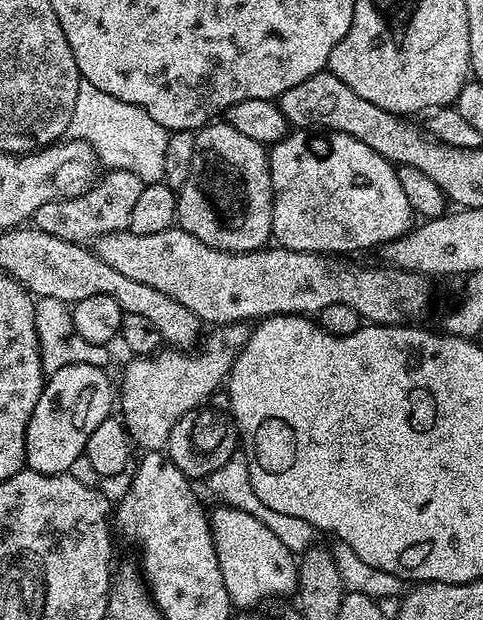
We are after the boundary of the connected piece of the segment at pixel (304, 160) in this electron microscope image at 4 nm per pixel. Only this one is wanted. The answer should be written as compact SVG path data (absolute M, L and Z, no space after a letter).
M291 131L287 136L275 145L270 146L269 156L271 159L271 190L273 191L273 223L271 232L274 240L282 248L292 249L298 253L322 253L324 255L355 255L358 249L371 249L382 247L387 242L404 237L408 229L413 225L413 214L409 207L409 199L405 199L405 191L401 191L401 179L397 179L395 174L396 166L377 155L373 147L365 147L357 139L353 139L344 133L332 133L330 131Z

